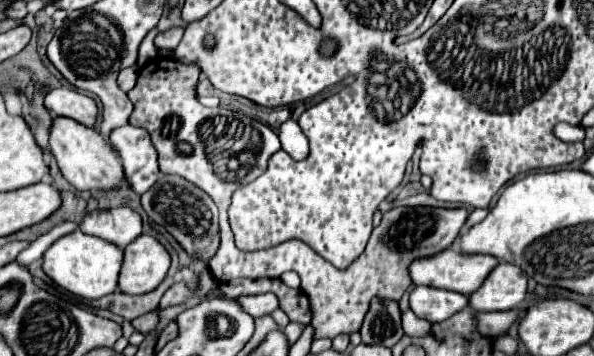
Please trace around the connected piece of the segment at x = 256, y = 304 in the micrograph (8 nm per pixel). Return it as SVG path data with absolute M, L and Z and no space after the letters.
M259 294L259 296L237 296L231 298L235 300L249 316L259 318L259 316L267 316L273 310L279 308L279 300L275 294Z

